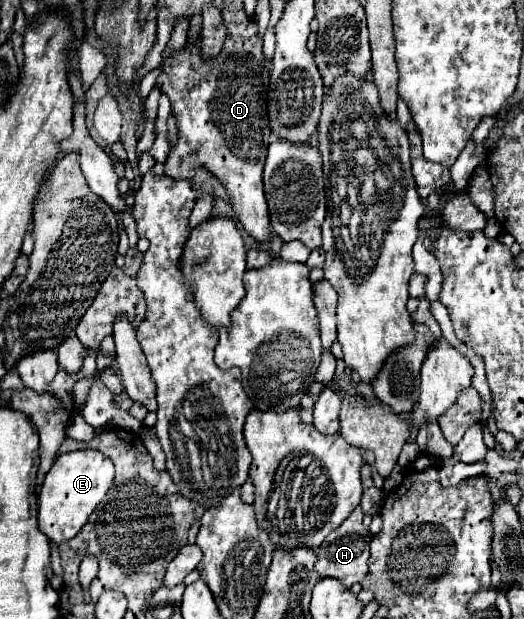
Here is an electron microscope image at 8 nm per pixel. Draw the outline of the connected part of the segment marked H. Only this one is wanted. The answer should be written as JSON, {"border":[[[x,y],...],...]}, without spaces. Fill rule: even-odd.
{"border":[[[356,509],[334,533],[330,533],[326,537],[326,541],[318,547],[316,555],[318,561],[314,563],[314,571],[322,577],[334,577],[338,581],[342,581],[342,585],[346,585],[348,589],[354,583],[360,583],[366,573],[368,573],[368,557],[370,557],[370,531],[362,525],[362,511]]]}

